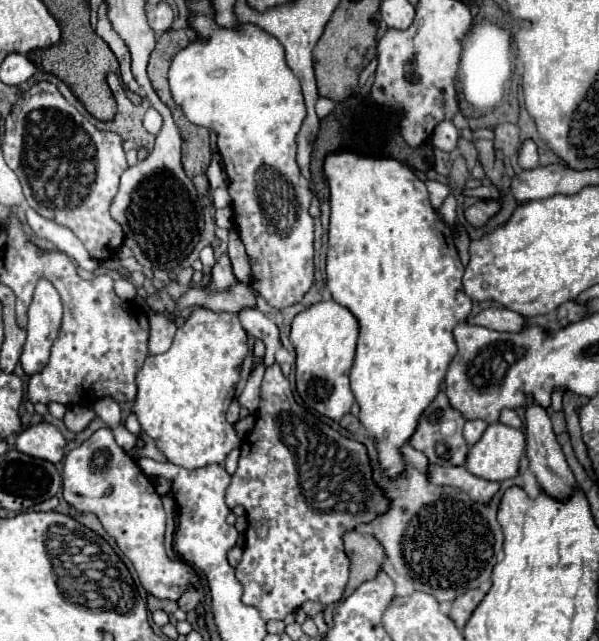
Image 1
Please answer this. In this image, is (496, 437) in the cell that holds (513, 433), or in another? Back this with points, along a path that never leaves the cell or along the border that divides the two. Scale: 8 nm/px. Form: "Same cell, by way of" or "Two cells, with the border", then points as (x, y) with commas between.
Same cell, by way of (504, 439)

